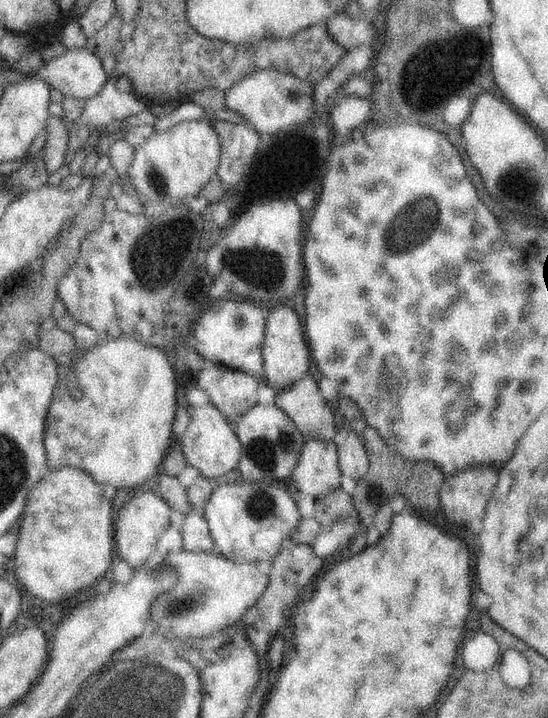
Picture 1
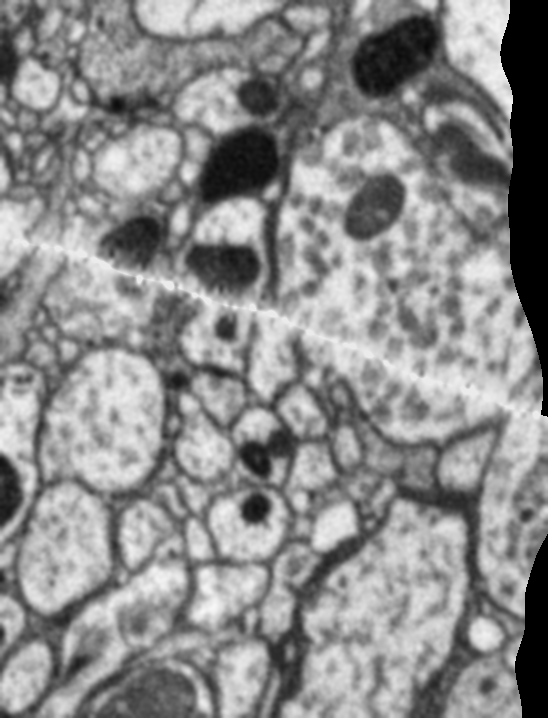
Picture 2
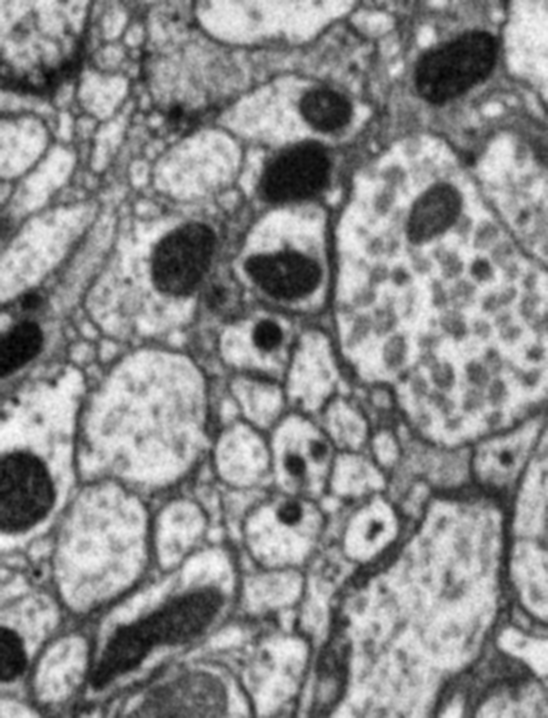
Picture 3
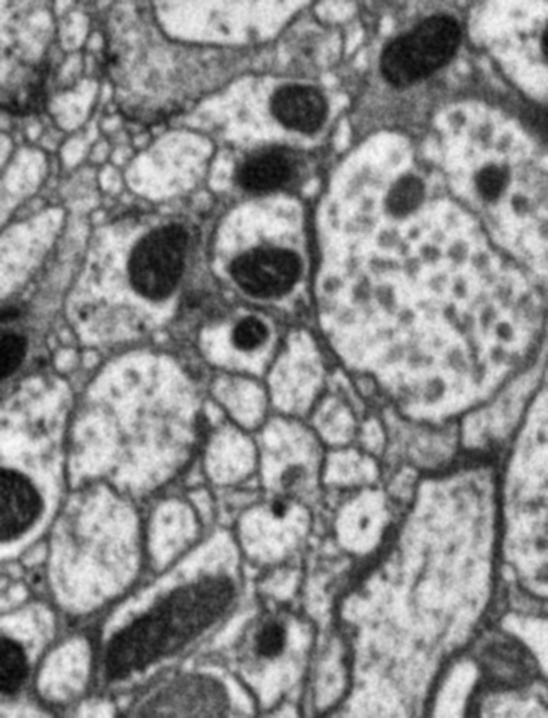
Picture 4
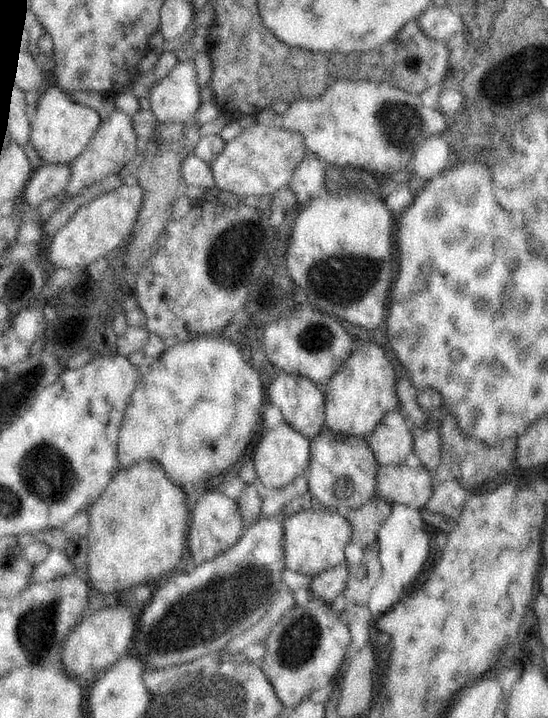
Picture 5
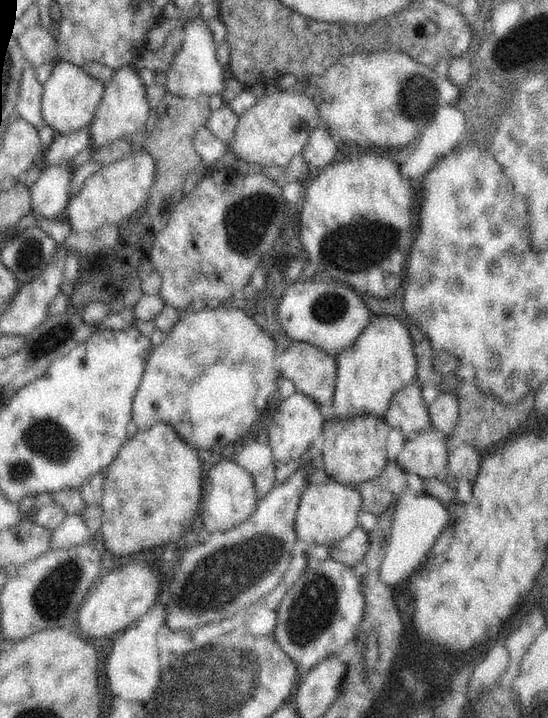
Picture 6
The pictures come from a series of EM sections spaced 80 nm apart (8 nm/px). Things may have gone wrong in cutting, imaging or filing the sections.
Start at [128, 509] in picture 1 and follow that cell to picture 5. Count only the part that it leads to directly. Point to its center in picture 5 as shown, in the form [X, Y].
[216, 524]

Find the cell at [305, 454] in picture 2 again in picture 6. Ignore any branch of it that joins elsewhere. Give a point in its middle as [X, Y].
[427, 456]

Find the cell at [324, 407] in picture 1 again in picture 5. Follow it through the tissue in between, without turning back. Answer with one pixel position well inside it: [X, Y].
[392, 442]

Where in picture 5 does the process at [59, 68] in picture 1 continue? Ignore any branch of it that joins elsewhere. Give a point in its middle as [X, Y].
[177, 98]

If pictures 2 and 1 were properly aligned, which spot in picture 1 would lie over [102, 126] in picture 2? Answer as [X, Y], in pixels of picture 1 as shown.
[150, 119]

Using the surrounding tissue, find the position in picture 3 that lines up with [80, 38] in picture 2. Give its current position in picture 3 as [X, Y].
[136, 45]

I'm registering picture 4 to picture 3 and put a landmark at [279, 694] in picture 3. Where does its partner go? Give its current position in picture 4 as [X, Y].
[277, 693]

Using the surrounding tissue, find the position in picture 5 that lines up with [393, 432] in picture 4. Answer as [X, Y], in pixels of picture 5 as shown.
[441, 455]

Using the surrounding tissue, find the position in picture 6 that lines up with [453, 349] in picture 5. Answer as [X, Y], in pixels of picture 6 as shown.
[461, 320]

